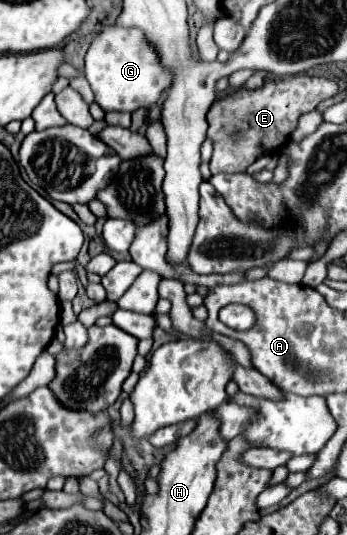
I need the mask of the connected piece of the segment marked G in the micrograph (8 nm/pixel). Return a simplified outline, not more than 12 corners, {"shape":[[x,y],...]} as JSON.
{"shape":[[107,25],[85,55],[103,111],[135,111],[171,85],[143,31]]}

